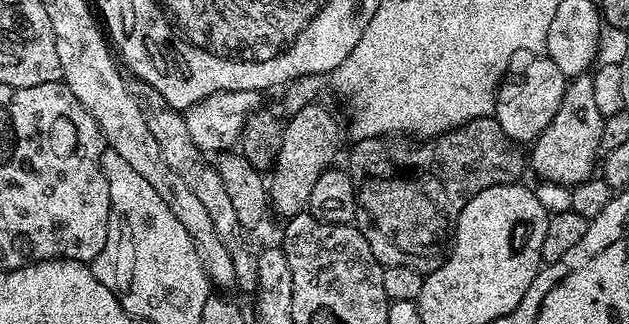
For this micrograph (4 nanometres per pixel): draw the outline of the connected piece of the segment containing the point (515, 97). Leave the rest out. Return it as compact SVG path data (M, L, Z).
M535 55L528 61L531 62L520 71L516 81L504 80L495 93L495 121L501 123L501 131L505 131L505 135L516 143L534 143L541 131L553 123L553 115L557 115L557 107L561 107L569 80L557 68L557 63L546 55Z

